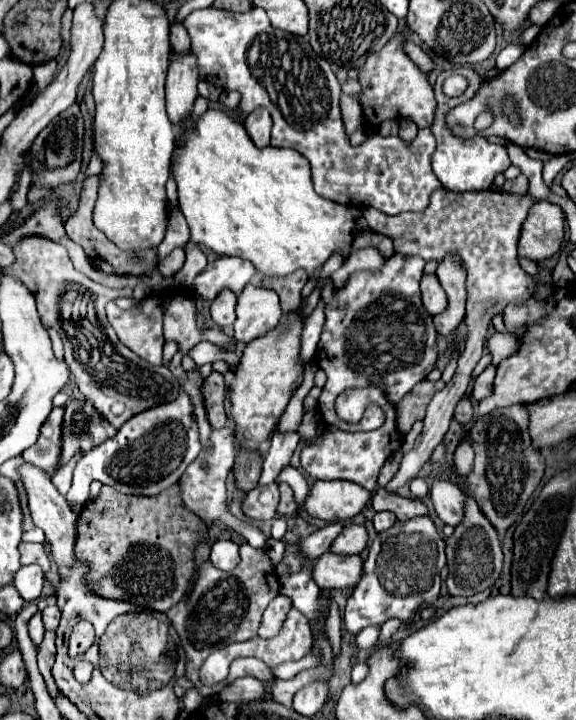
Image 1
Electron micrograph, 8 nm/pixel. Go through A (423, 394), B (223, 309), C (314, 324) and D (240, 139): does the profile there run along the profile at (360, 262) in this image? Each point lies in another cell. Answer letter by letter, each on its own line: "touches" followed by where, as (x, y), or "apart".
A: apart
B: apart
C: apart
D: touches (365, 248)

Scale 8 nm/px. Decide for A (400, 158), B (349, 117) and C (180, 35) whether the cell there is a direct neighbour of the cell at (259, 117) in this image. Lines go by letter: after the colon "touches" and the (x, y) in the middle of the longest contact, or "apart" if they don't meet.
A: touches (271, 119)
B: apart
C: apart

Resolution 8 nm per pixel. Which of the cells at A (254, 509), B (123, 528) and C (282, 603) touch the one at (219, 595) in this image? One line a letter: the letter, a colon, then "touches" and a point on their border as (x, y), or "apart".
A: apart
B: touches (173, 606)
C: touches (264, 611)

